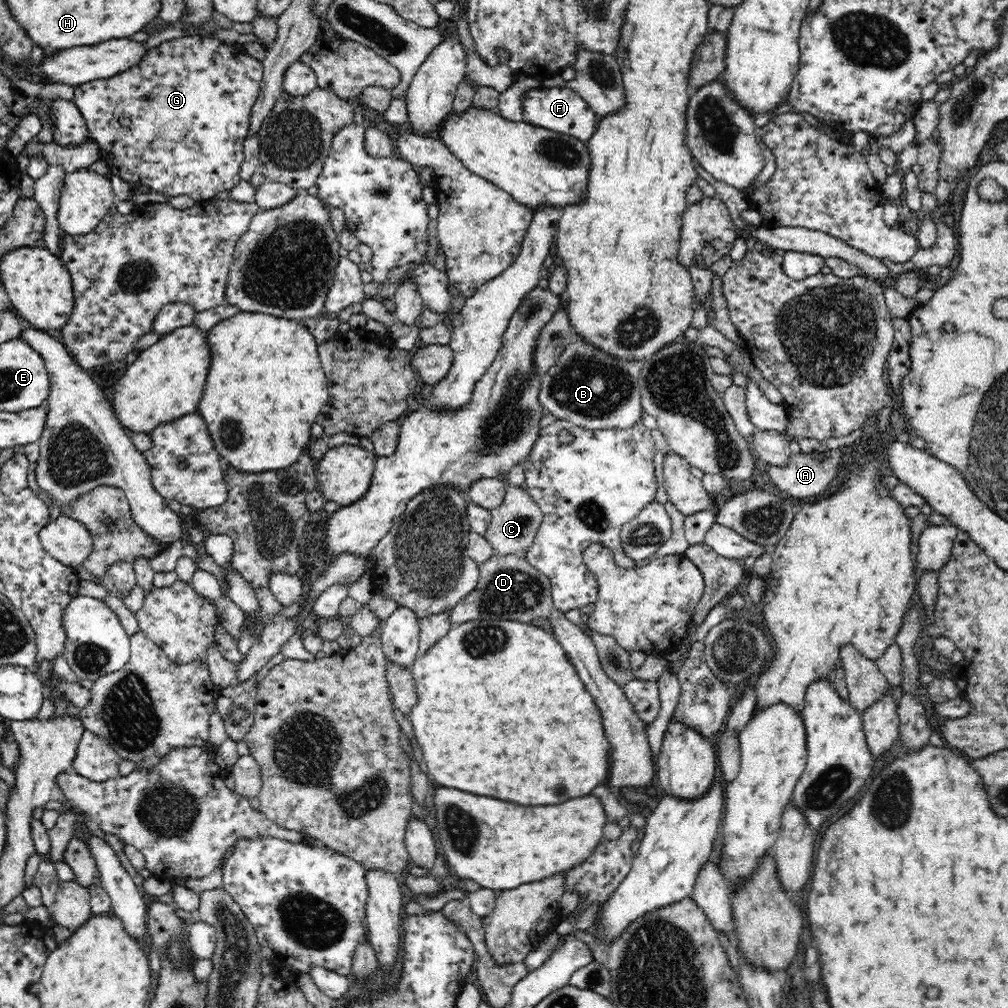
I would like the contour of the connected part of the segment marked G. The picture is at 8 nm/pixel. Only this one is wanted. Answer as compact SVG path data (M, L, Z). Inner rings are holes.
M212 34L208 36L184 35L149 48L136 64L124 72L107 79L92 80L92 82L75 87L74 104L84 117L89 136L100 147L100 158L106 162L111 174L120 176L133 186L146 184L154 192L164 195L188 194L196 201L206 200L216 197L222 190L230 191L236 184L242 182L240 168L243 164L244 140L250 135L250 116L252 116L252 108L258 98L262 77L263 65L247 55L240 45L224 43Z

